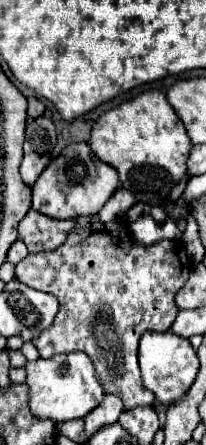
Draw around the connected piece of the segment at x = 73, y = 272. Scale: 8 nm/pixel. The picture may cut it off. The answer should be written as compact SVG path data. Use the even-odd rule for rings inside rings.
M76 217L76 229L68 235L68 241L60 245L60 249L50 253L28 255L24 261L16 265L16 279L24 285L52 293L60 301L60 309L52 321L52 325L40 333L34 341L42 359L48 359L58 353L82 351L88 353L96 377L104 389L104 393L114 393L124 399L124 407L132 409L136 405L154 405L154 395L142 385L140 369L138 369L138 341L146 331L168 331L172 321L176 319L178 307L174 303L174 295L184 287L190 275L190 257L182 241L158 241L152 245L144 245L134 239L126 219L114 219L110 223L102 223L96 217Z

